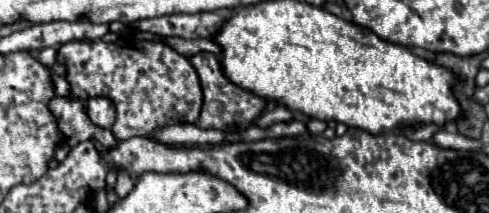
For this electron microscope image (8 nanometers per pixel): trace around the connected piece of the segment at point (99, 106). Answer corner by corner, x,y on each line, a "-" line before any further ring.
96,96
96,98
88,100
88,116
90,116
92,124
110,130
116,120
116,108
114,108
112,100

